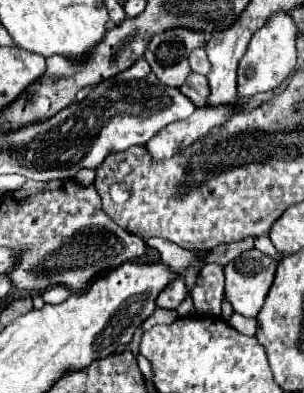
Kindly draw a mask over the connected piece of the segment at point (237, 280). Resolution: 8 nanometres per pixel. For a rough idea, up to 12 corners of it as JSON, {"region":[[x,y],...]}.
{"region":[[248,250],[224,266],[224,298],[256,318],[278,262]]}

